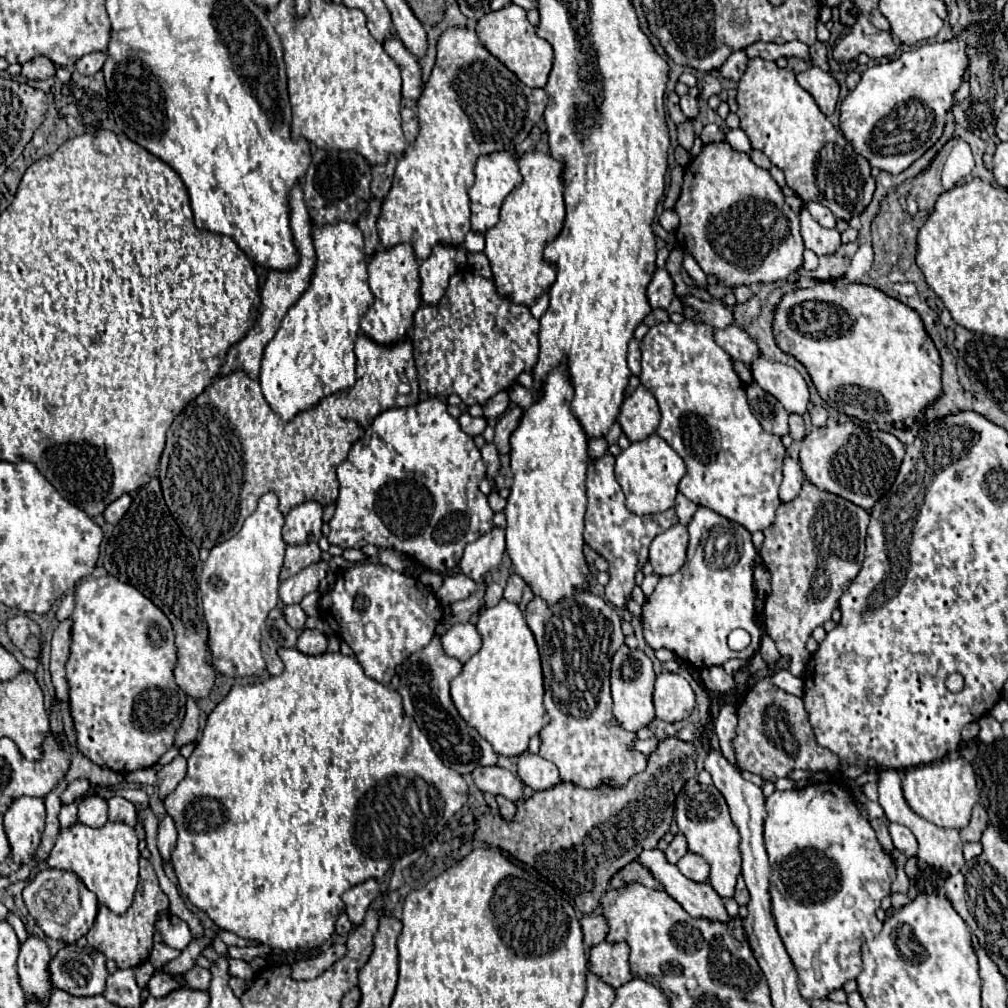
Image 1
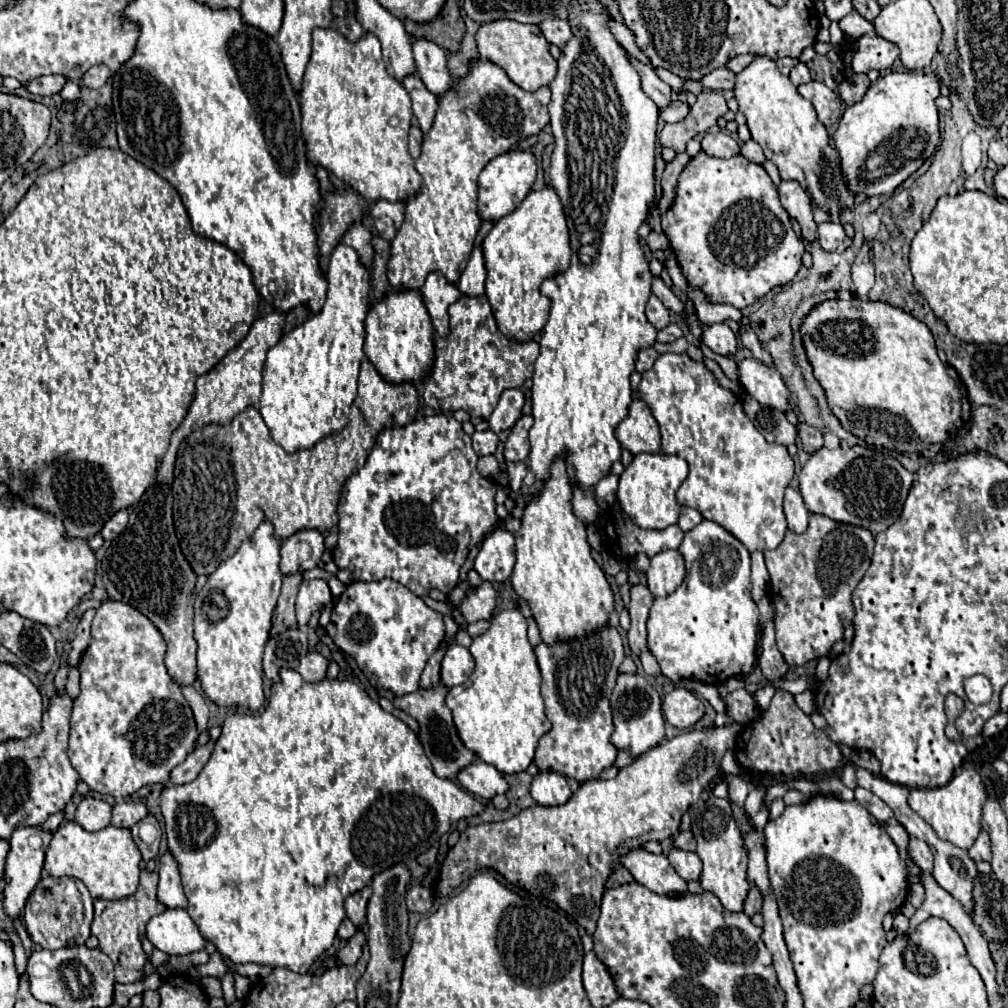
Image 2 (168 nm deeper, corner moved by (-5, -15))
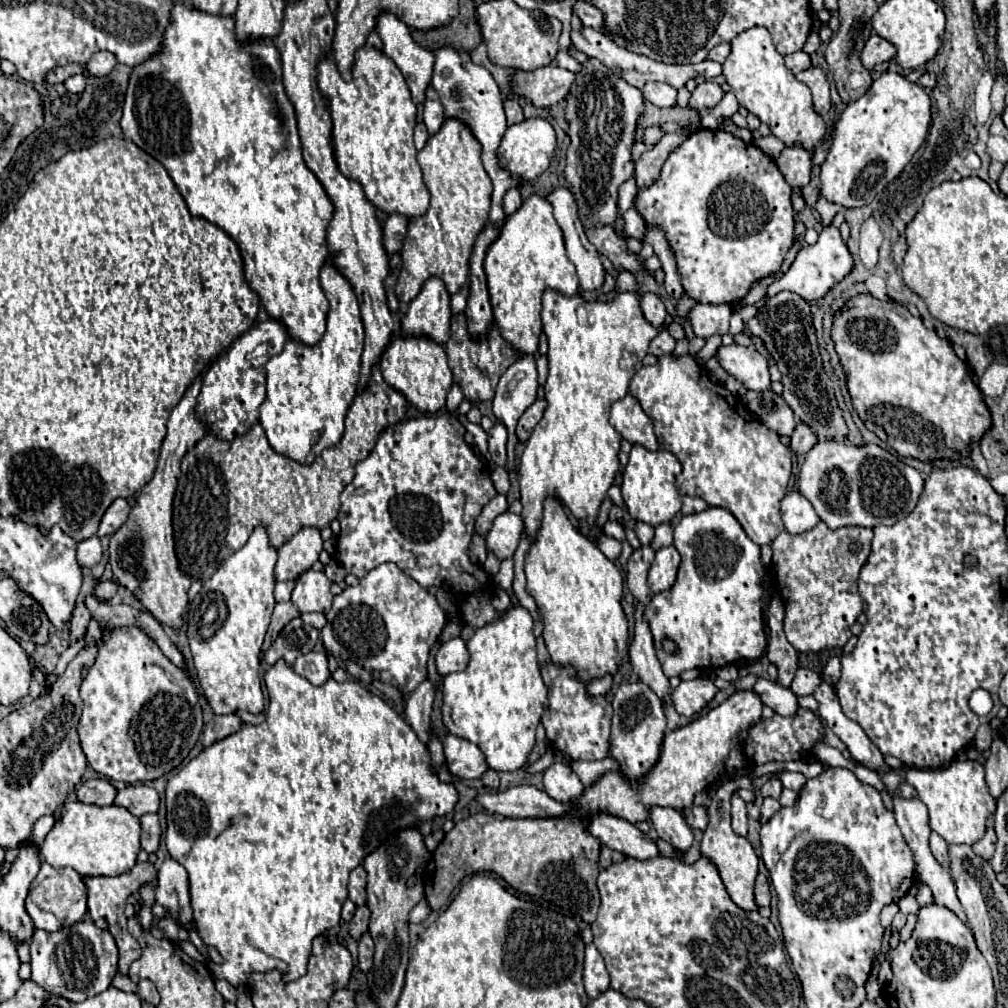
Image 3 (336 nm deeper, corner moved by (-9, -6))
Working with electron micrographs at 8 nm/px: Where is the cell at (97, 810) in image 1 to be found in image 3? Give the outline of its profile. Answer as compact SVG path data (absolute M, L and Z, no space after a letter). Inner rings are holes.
M86 781L80 785L80 789L76 791L78 799L82 803L88 803L88 805L96 805L96 807L108 807L114 803L114 797L116 797L116 789L108 783L108 781Z

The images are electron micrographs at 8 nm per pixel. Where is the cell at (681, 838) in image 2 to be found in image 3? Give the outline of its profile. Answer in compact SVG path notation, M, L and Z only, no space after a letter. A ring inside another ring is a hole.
M692 807L690 815L684 817L684 819L686 819L688 827L692 827L692 829L700 829L700 831L704 831L704 827L706 827L706 823L708 823L706 809L704 809L704 807Z

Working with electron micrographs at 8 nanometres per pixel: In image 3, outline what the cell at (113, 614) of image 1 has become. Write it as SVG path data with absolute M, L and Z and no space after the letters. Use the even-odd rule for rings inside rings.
M116 627L98 647L98 657L80 687L82 717L78 723L80 747L88 765L114 781L154 781L176 769L194 749L202 733L202 709L190 679L172 665L154 639L140 627Z

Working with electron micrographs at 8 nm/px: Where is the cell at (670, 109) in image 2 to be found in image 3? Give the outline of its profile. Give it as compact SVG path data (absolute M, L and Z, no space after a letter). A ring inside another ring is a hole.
M646 83L644 85L644 97L646 101L654 103L656 107L674 107L676 105L676 89L668 83Z

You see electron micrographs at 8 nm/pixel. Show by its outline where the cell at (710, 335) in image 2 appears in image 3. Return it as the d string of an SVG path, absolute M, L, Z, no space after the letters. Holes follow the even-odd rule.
M698 303L688 315L694 335L704 339L712 335L726 335L730 331L730 317L732 317L730 305L702 305L702 303Z

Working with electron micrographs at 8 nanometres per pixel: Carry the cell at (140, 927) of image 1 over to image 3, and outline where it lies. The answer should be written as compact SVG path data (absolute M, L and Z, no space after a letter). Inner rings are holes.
M150 861L146 863L136 863L136 867L124 875L118 875L118 877L84 877L84 883L88 887L88 913L90 917L104 917L108 921L108 931L112 933L112 937L116 939L116 945L118 945L118 951L120 951L120 963L118 963L118 971L122 975L128 973L128 967L130 963L134 963L140 955L142 955L142 947L140 943L130 935L128 931L128 921L126 921L126 915L124 915L124 909L126 909L126 901L130 895L138 893L142 889L142 885L146 883L152 883L156 879L156 869Z

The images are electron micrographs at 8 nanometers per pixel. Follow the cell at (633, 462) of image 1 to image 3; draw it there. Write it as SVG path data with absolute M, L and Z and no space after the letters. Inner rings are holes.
M634 445L630 451L628 465L624 467L624 483L622 483L622 497L628 507L628 513L636 521L644 521L652 527L662 523L670 523L672 517L682 507L682 497L676 491L674 479L682 471L678 457L670 451L648 451L642 445Z

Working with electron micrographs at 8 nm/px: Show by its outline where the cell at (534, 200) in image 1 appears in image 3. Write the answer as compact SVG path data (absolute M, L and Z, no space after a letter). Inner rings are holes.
M542 193L530 195L516 213L504 217L498 237L486 251L484 271L500 335L504 335L518 351L526 355L536 353L538 337L542 333L542 291L552 287L564 295L578 293L578 277L566 255L564 231L554 219L550 201Z

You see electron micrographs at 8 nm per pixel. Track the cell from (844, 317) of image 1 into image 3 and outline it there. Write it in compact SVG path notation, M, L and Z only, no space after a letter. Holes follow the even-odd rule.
M856 295L846 301L832 317L832 341L846 371L846 387L852 407L864 421L866 429L876 433L884 443L896 449L902 457L920 461L932 459L962 459L970 455L970 447L980 441L980 435L990 427L990 411L984 405L978 385L970 379L964 363L956 357L952 345L944 345L940 337L924 327L920 317L914 317L904 305L880 301L866 295Z

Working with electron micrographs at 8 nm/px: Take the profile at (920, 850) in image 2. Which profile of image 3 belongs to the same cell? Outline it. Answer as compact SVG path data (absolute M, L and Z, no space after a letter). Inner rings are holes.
M934 831L930 833L930 851L938 859L938 863L944 865L946 855L948 855L948 843L938 833L934 833Z

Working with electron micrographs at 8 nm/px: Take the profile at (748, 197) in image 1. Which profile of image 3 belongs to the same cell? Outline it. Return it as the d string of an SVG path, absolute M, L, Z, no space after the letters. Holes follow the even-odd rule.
M698 129L690 137L686 137L686 141L676 151L670 153L670 157L666 159L666 163L662 167L662 173L660 173L658 181L638 195L634 207L644 217L648 227L650 225L660 225L666 231L668 243L670 243L674 255L678 259L678 271L680 271L680 277L682 277L684 291L694 301L698 301L698 303L734 303L734 301L742 301L744 299L744 295L750 291L754 281L776 273L780 269L788 249L794 245L794 209L792 209L790 193L792 193L792 187L788 187L788 183L780 175L780 169L776 167L776 161L772 157L764 155L756 145L746 145L744 141L732 137L730 133L724 133L720 129L718 131Z

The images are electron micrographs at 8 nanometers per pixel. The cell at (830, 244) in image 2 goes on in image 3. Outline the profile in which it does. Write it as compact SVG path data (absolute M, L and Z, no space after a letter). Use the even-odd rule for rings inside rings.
M826 225L822 229L822 233L818 235L818 241L814 245L804 245L798 251L788 273L780 281L776 281L774 285L768 287L768 297L776 295L778 291L788 289L788 291L804 297L808 303L816 303L832 285L836 285L840 279L844 279L852 271L852 267L854 267L854 261L850 257L846 243L840 237L840 231L834 225Z

